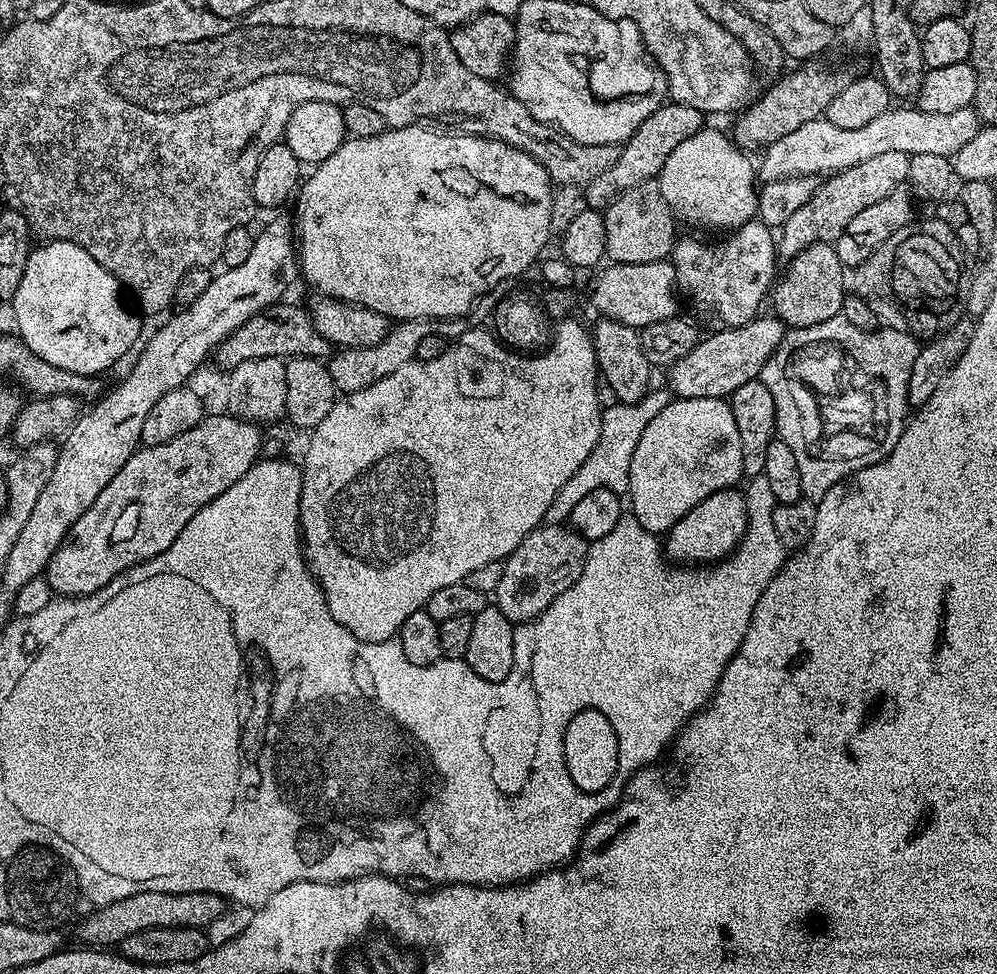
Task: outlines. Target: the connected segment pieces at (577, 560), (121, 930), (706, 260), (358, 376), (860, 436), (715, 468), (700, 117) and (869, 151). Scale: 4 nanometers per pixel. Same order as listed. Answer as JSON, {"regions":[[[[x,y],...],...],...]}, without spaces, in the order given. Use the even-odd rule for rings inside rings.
{"regions":[[[[545,523],[535,528],[503,561],[504,573],[494,593],[494,607],[502,610],[514,626],[538,618],[558,594],[578,582],[588,557],[588,546],[589,541],[564,524]]],[[[146,890],[130,894],[130,898],[96,908],[76,928],[76,936],[84,946],[118,946],[122,938],[150,928],[199,928],[207,930],[226,907],[224,897],[209,892],[163,892]]],[[[759,218],[747,221],[744,225],[732,229],[717,244],[703,244],[700,240],[677,239],[670,251],[670,263],[676,271],[676,286],[681,297],[688,299],[695,319],[701,325],[709,324],[709,329],[737,328],[749,324],[761,315],[760,303],[765,303],[778,276],[778,240],[773,229],[768,228]]],[[[503,280],[490,290],[477,297],[476,303],[463,316],[451,316],[448,319],[418,319],[397,321],[388,334],[377,346],[339,349],[328,361],[328,370],[336,389],[343,395],[357,392],[366,386],[380,381],[394,370],[404,366],[406,362],[415,359],[418,345],[422,339],[430,336],[441,336],[445,340],[453,340],[472,329],[485,327],[490,320],[492,311],[501,301],[507,299],[513,292],[515,281]]],[[[841,315],[835,316],[833,320],[818,322],[818,326],[806,326],[805,328],[794,328],[785,331],[782,342],[774,350],[774,354],[770,354],[766,364],[762,366],[758,378],[766,386],[766,390],[770,390],[770,398],[774,398],[776,431],[779,439],[784,440],[786,446],[790,446],[790,450],[794,450],[794,458],[798,461],[800,485],[804,491],[803,499],[818,502],[824,497],[826,490],[830,490],[838,481],[845,480],[852,473],[886,458],[890,454],[890,450],[894,450],[894,446],[904,429],[906,417],[910,412],[907,382],[910,380],[911,367],[914,364],[914,358],[918,357],[920,347],[917,337],[903,327],[880,326],[874,332],[863,332],[858,330],[858,326],[850,326],[850,322],[846,322]],[[814,338],[816,338],[816,348],[810,344]]],[[[673,398],[661,412],[652,419],[650,426],[646,426],[646,430],[642,430],[642,439],[638,441],[638,447],[634,449],[634,459],[630,461],[630,482],[626,493],[626,500],[632,503],[630,515],[643,526],[647,532],[655,532],[657,534],[666,534],[681,520],[686,514],[690,514],[690,510],[694,510],[694,506],[698,506],[698,502],[702,502],[706,498],[710,498],[710,494],[715,492],[723,492],[731,489],[739,480],[742,480],[744,471],[742,470],[742,442],[738,439],[738,426],[734,422],[734,414],[732,413],[731,403],[727,399],[719,400],[718,398],[686,398],[685,400]]],[[[675,102],[661,104],[658,110],[654,110],[654,114],[650,114],[650,118],[646,118],[646,122],[642,122],[642,126],[638,126],[638,130],[634,130],[632,137],[624,141],[614,158],[614,166],[595,176],[584,188],[587,207],[603,210],[611,204],[612,199],[621,196],[626,190],[655,181],[666,163],[666,158],[683,140],[705,127],[705,124],[705,113],[694,110],[694,106]]],[[[889,106],[886,114],[873,118],[859,130],[842,130],[834,126],[834,122],[821,118],[806,122],[806,126],[798,126],[794,134],[786,134],[786,138],[778,138],[778,142],[763,149],[761,156],[764,157],[758,160],[758,176],[764,182],[781,180],[787,176],[819,177],[820,172],[841,172],[850,166],[858,166],[858,162],[866,162],[887,152],[901,152],[909,157],[934,154],[951,158],[958,150],[962,150],[962,146],[966,146],[966,142],[970,142],[970,138],[974,138],[974,134],[980,132],[981,127],[976,110],[971,106],[953,110],[950,114],[924,112],[919,106]]]]}

